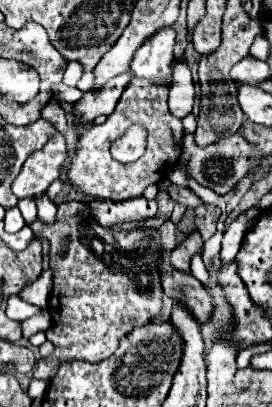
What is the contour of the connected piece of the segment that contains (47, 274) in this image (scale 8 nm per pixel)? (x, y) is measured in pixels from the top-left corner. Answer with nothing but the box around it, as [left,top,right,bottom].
[19,270,51,306]

